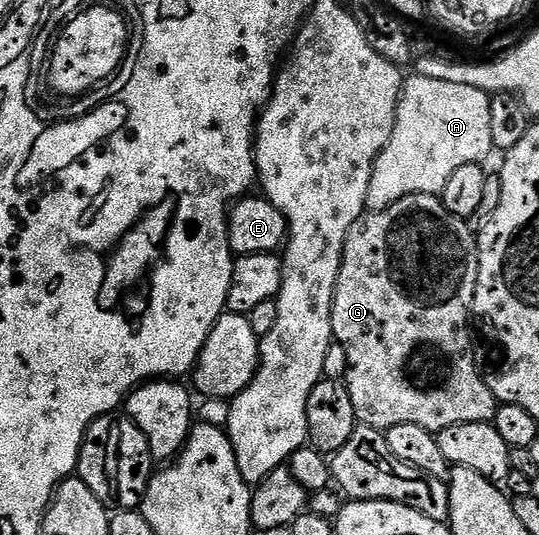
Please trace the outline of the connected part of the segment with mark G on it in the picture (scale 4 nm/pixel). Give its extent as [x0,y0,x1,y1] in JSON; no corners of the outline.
[331,195,499,435]

